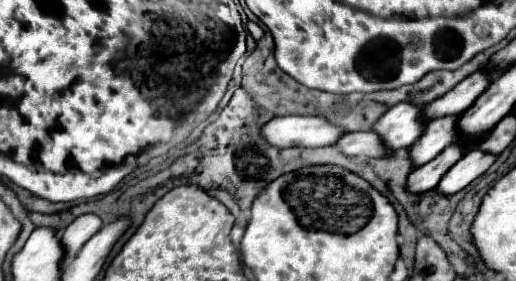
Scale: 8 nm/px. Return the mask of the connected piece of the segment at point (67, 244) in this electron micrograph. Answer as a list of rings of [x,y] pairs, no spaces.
[[[85,213],[85,215],[79,215],[63,233],[61,241],[63,241],[63,247],[67,251],[65,259],[71,259],[81,247],[85,241],[89,241],[99,229],[103,227],[103,219],[95,213]]]

